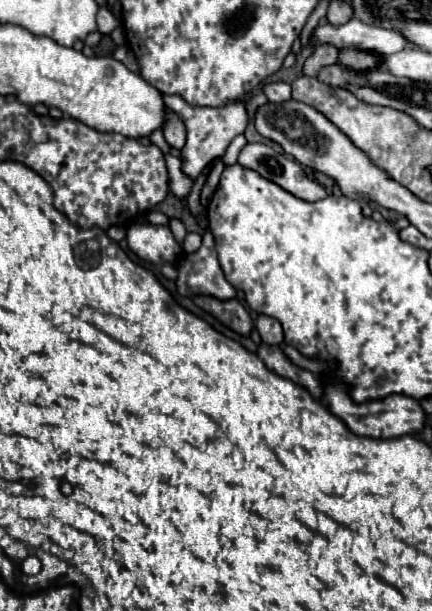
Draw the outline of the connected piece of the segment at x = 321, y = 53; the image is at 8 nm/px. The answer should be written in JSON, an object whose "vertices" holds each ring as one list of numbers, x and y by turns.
{"vertices":[[329,44,327,46,317,46,313,50,313,56,307,58,307,62,305,62,305,74,315,76,323,66,335,64,337,56,339,56,339,50,335,46,329,46]]}

